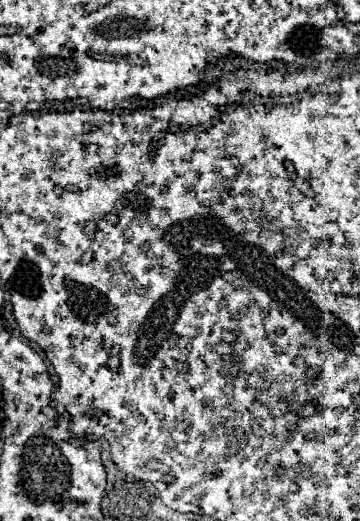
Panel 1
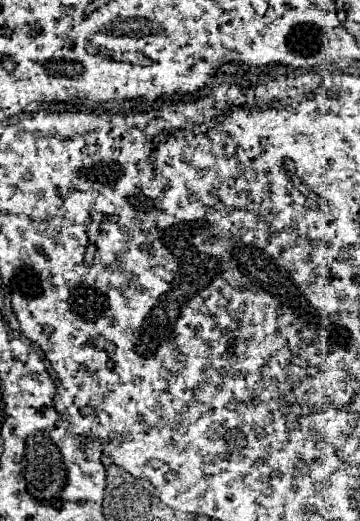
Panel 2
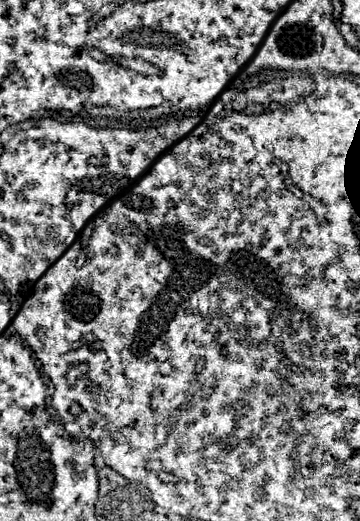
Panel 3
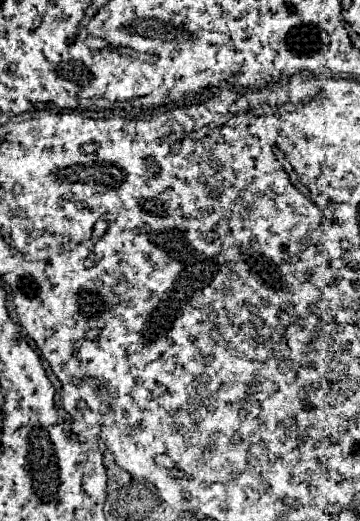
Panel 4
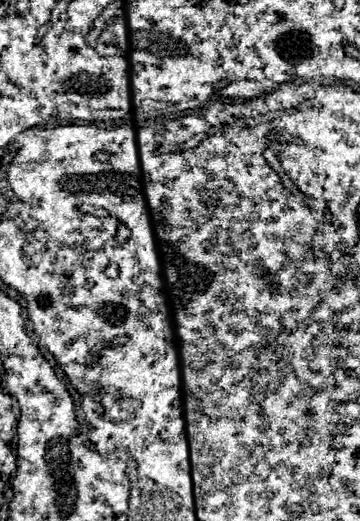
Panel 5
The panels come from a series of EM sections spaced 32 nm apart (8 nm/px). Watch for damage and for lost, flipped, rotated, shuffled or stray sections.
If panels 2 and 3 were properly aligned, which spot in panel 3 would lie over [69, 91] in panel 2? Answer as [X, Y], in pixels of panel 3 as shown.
[75, 100]

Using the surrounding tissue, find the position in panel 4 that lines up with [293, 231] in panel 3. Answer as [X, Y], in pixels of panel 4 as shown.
[299, 228]

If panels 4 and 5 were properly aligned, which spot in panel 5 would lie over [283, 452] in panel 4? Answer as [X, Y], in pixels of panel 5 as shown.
[285, 458]

